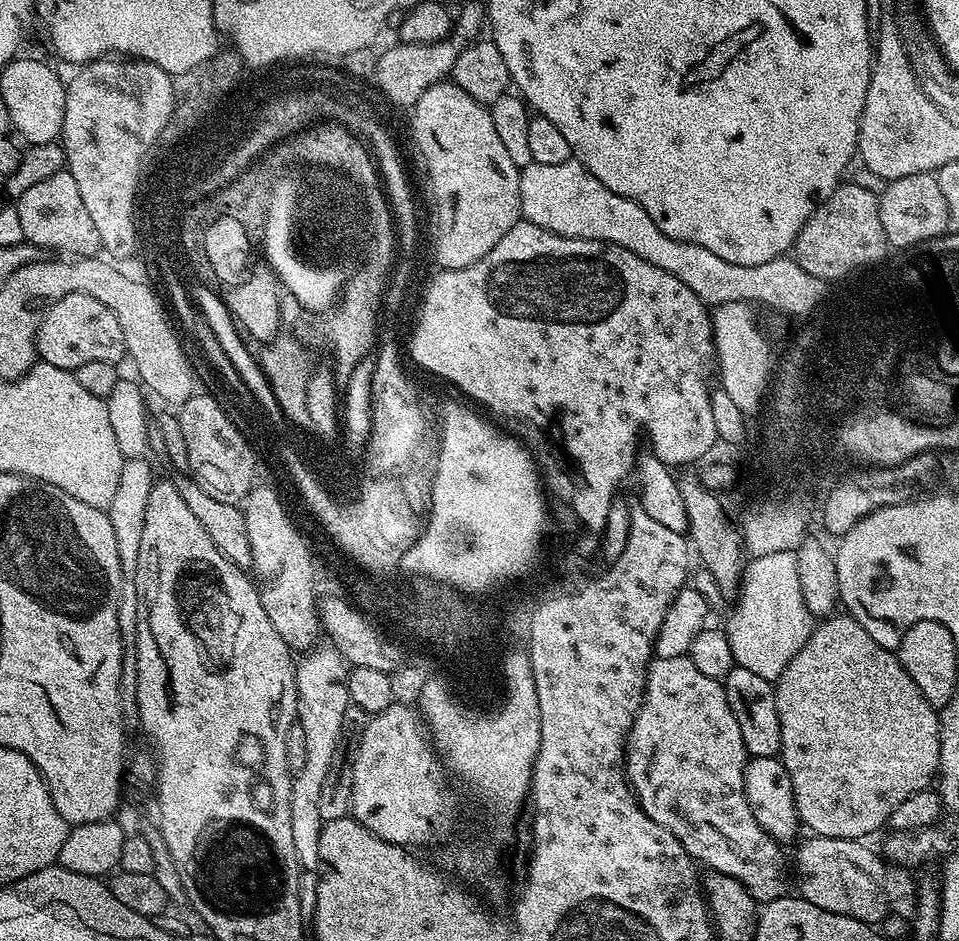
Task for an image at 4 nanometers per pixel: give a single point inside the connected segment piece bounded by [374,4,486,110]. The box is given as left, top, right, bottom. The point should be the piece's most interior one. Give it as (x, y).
(403, 73)

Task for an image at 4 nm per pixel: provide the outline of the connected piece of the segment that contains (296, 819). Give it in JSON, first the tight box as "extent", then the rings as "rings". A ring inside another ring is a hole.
{"extent":[290,646,350,922],"rings":[[[335,646],[317,647],[315,651],[304,661],[296,664],[296,718],[306,733],[306,766],[295,773],[292,777],[292,789],[290,790],[290,827],[294,837],[294,854],[298,854],[298,866],[300,867],[300,877],[298,878],[298,902],[300,903],[300,913],[305,922],[315,921],[316,903],[318,902],[318,882],[320,881],[320,855],[318,854],[318,838],[322,838],[322,830],[326,821],[322,818],[322,813],[318,806],[318,801],[322,795],[322,786],[326,778],[332,775],[336,760],[336,747],[344,736],[342,730],[342,714],[346,714],[349,706],[348,698],[348,674],[350,665],[344,656]]]}

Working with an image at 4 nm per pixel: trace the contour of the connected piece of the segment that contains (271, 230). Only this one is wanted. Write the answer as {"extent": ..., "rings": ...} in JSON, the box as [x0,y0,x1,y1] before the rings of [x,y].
{"extent":[262,168,349,314],"rings":[[[293,168],[286,171],[280,174],[283,175],[274,184],[271,183],[268,190],[266,217],[262,223],[262,230],[264,230],[264,232],[262,231],[262,248],[265,259],[272,271],[275,272],[279,283],[292,292],[308,311],[319,314],[337,303],[343,293],[343,287],[348,281],[349,273],[338,268],[316,268],[296,256],[293,250],[296,248],[296,239],[291,235],[290,224],[291,217],[298,213],[300,197],[295,190],[295,184],[298,181],[299,171]]]}

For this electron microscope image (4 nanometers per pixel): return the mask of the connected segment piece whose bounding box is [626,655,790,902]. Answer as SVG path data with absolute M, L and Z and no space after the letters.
M687 655L678 658L653 659L648 666L648 677L644 683L644 701L634 718L626 745L626 775L628 783L632 786L632 792L646 815L654 822L658 822L658 826L670 830L670 834L674 834L674 838L678 838L678 842L682 842L682 846L697 865L705 864L705 869L721 872L742 882L742 886L746 886L746 890L755 900L767 902L789 895L788 870L790 874L790 864L789 861L788 864L784 861L784 852L780 849L783 848L781 841L775 840L773 836L766 834L766 830L762 830L762 826L758 826L758 818L754 818L748 805L746 786L744 785L744 769L748 767L749 759L746 746L742 742L742 730L738 730L738 718L734 718L734 710L730 710L730 702L726 698L723 683L714 678L706 678L706 674L700 673Z

